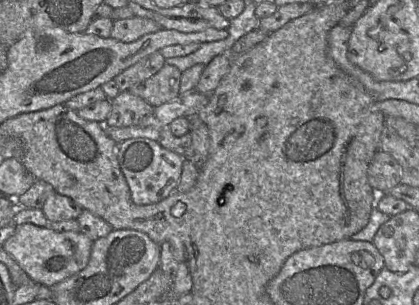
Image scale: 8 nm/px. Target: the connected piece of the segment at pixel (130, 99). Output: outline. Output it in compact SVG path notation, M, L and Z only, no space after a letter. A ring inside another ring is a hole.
M128 90L111 100L111 112L105 122L106 128L123 128L138 124L149 116L154 107Z

